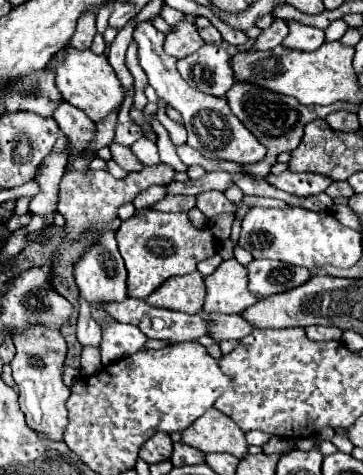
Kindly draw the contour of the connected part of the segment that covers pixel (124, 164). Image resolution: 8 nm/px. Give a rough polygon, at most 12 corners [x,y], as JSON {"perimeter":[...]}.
{"perimeter":[[112,141],[114,161],[122,169],[138,171],[142,163],[130,147]]}

